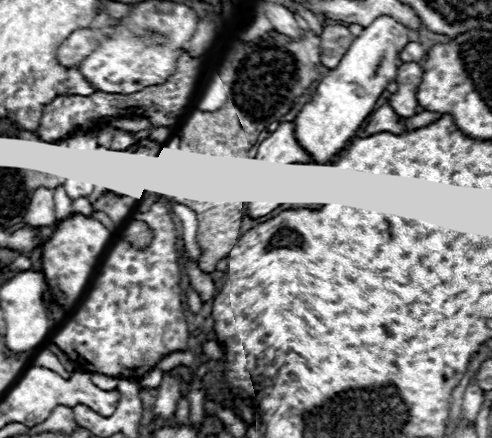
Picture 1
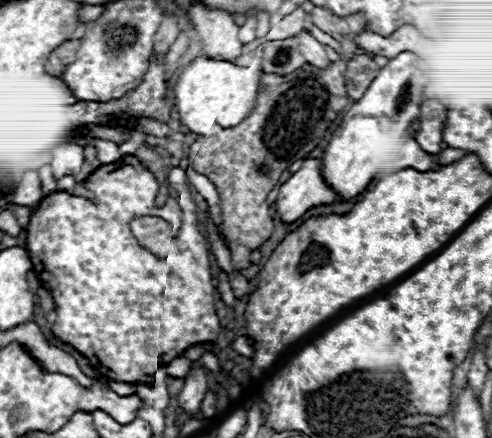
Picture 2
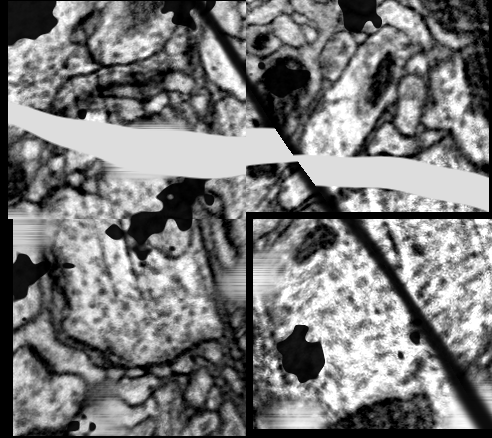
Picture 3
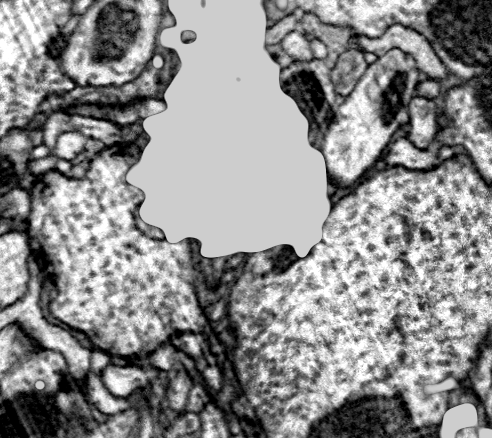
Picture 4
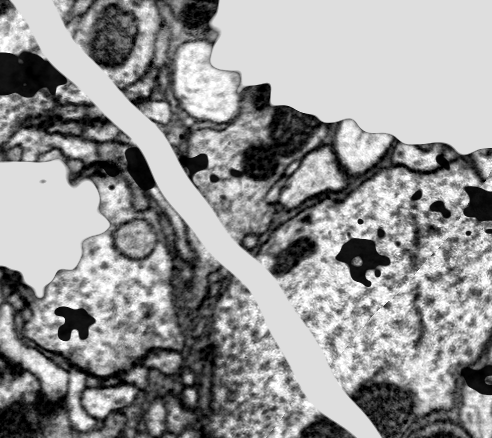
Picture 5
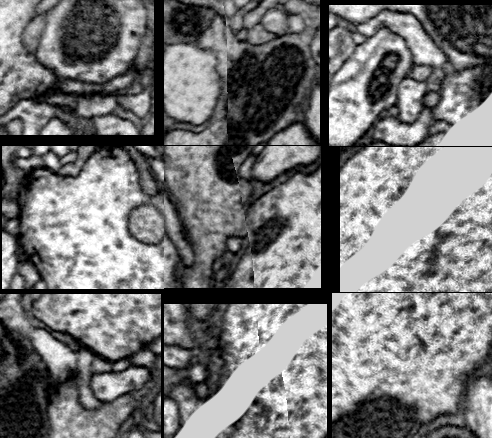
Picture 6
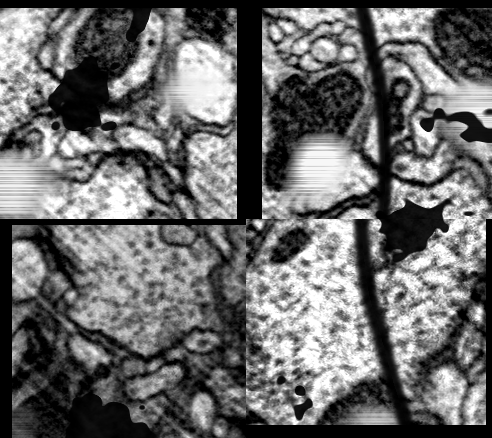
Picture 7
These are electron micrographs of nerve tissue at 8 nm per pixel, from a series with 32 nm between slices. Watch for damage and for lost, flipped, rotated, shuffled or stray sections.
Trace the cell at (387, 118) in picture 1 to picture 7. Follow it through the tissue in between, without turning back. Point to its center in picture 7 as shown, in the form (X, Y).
(420, 170)

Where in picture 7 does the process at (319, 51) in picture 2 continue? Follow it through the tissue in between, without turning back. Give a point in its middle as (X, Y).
(326, 50)

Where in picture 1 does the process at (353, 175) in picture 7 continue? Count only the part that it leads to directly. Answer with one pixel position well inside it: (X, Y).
(283, 149)

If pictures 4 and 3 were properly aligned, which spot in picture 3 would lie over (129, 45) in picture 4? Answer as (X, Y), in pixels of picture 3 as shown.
(155, 19)

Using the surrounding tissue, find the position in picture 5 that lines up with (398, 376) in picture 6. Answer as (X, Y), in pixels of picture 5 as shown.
(395, 364)

